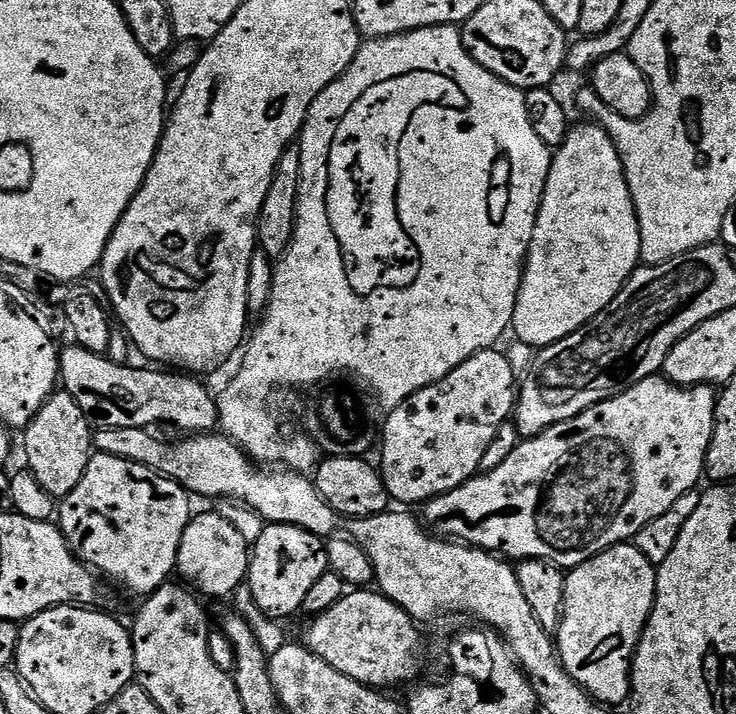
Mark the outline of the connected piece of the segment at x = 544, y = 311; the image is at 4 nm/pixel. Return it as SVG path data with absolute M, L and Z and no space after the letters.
M584 122L569 131L568 137L555 149L550 174L546 178L546 190L538 210L538 222L534 226L534 238L530 242L528 260L524 264L524 277L522 286L518 290L518 302L514 306L514 318L512 319L511 331L515 339L522 343L528 343L535 350L550 346L570 334L574 334L582 326L589 324L599 312L604 312L610 302L614 302L616 295L622 290L622 286L632 277L632 273L641 267L640 251L642 250L642 234L638 226L638 214L634 210L632 195L626 182L626 174L622 166L622 158L610 134L598 122Z

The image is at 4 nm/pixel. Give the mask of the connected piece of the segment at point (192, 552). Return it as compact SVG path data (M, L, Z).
M212 510L201 516L200 513L193 515L192 521L186 526L182 542L178 546L176 572L179 579L201 597L231 597L248 579L249 559L249 540L242 538L242 534L238 534L238 530L234 530L234 526L230 526L230 522L226 522L219 511Z

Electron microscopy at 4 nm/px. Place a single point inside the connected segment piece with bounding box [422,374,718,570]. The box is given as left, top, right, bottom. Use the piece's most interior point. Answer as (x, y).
(567, 494)

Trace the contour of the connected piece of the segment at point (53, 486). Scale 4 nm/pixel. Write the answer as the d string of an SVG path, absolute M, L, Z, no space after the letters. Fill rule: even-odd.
M57 390L23 429L22 436L24 452L28 455L27 471L42 482L42 488L53 498L68 496L82 482L82 474L86 474L86 466L94 455L94 428L86 414L82 414L82 406L68 392Z

